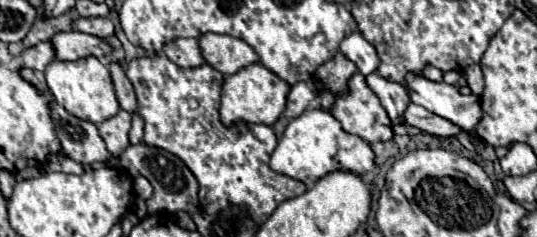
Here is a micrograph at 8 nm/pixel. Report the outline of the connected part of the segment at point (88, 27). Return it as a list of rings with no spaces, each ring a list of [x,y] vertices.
[[[78,18],[78,20],[74,20],[74,30],[98,36],[102,40],[108,40],[110,36],[114,36],[114,24],[108,18],[96,18],[96,20]]]

